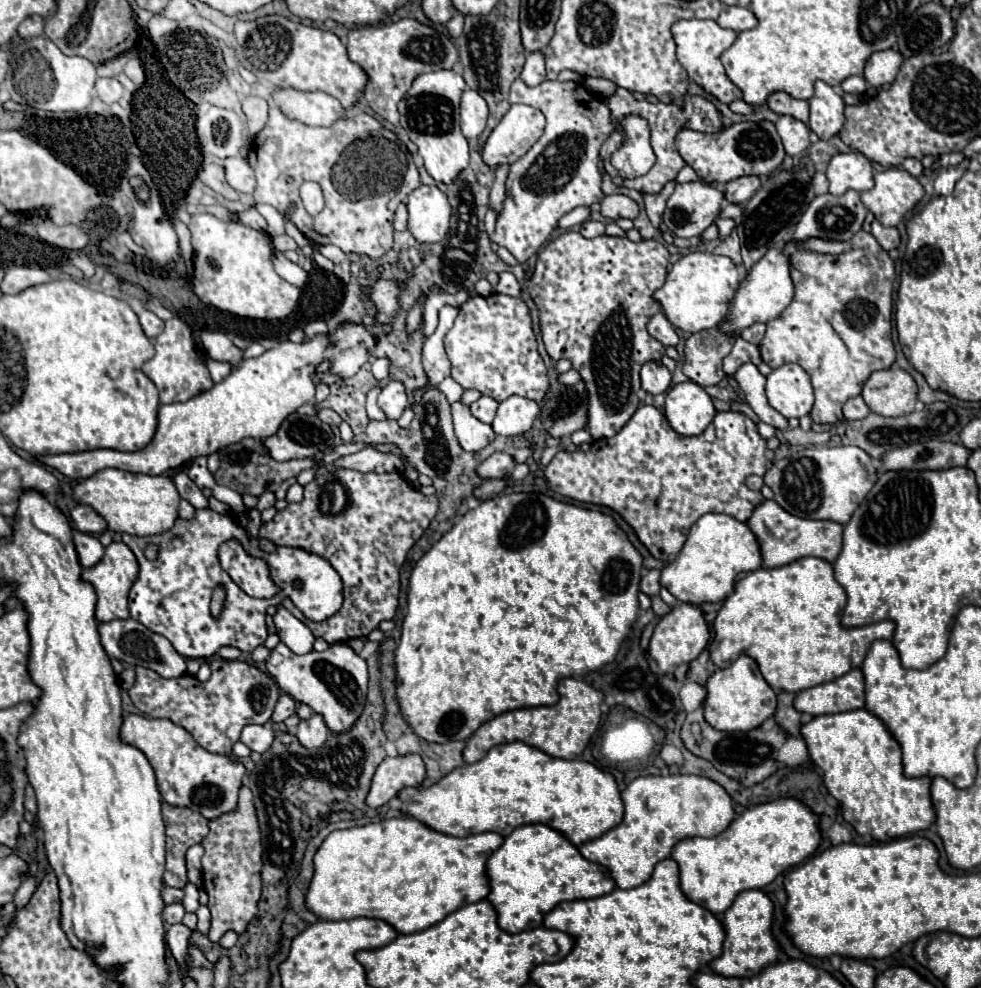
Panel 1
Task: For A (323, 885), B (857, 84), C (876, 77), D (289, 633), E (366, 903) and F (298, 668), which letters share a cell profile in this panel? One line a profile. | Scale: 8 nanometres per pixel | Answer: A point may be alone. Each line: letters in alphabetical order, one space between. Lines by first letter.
A E
B
C
D
F

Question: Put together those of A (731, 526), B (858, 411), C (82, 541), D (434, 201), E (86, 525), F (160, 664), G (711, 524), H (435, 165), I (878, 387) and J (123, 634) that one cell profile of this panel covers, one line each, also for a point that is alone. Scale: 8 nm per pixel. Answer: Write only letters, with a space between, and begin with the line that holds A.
A G
B
C
D
E
F J
H
I

